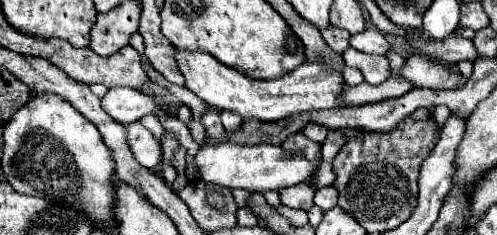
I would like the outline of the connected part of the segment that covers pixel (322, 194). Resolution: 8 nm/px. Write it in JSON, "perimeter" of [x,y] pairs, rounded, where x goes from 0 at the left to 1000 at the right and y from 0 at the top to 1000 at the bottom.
{"perimeter":[[[668,787],[640,804],[636,830],[632,830],[632,872],[640,872],[648,898],[668,889],[676,872],[676,855],[680,855],[680,821],[676,821],[676,804]]]}

